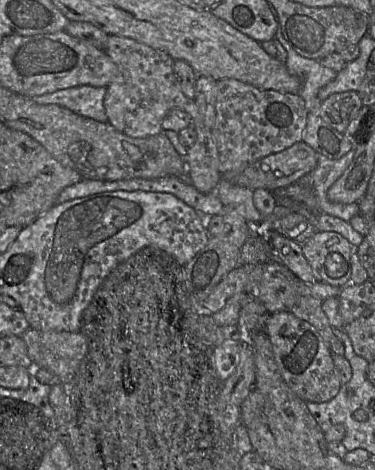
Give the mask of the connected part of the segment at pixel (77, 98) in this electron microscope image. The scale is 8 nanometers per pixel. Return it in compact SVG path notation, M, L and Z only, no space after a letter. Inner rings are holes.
M80 85L33 97L38 104L57 104L100 122L108 122L104 108L107 88Z

